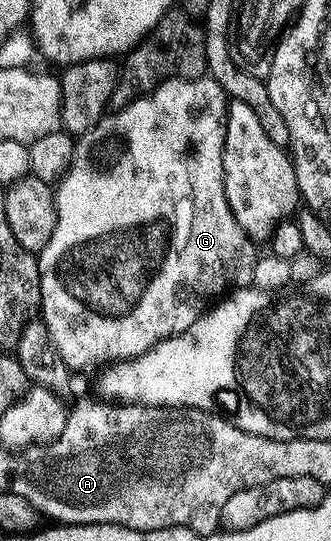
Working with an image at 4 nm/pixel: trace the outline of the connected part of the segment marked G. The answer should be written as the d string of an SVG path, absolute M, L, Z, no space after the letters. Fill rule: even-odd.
M166 79L153 91L131 99L124 109L103 115L96 126L77 136L70 163L53 188L56 229L52 229L48 245L44 245L44 249L36 255L38 288L42 298L40 319L47 327L55 353L71 372L77 373L86 371L89 367L101 368L103 365L113 365L119 361L134 360L146 351L152 350L160 341L171 339L173 335L188 330L215 302L216 297L225 296L231 289L249 287L253 284L260 251L259 248L254 248L257 247L255 240L251 239L236 221L224 189L222 154L227 106L228 96L223 93L215 79Z

